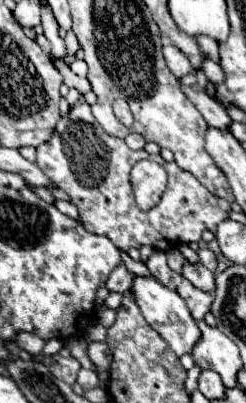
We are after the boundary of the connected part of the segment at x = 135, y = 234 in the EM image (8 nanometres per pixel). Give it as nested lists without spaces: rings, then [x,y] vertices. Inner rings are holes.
[[[80,98],[70,114],[64,116],[52,138],[36,148],[38,168],[70,196],[70,204],[78,208],[80,224],[92,232],[108,236],[114,246],[122,250],[152,246],[156,250],[176,248],[178,242],[200,242],[204,230],[216,232],[216,226],[222,220],[228,220],[228,214],[220,210],[218,198],[210,194],[190,172],[180,170],[174,162],[166,162],[162,156],[150,156],[146,150],[130,150],[122,138],[108,136],[104,128],[96,122],[90,112],[90,104]],[[150,158],[164,166],[168,172],[168,188],[160,204],[148,212],[142,212],[132,194],[130,170],[142,160]]]

